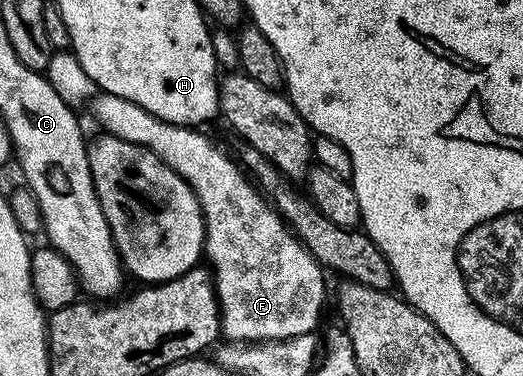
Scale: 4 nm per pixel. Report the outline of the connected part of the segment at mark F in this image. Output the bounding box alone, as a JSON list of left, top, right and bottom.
[93,93,326,344]

